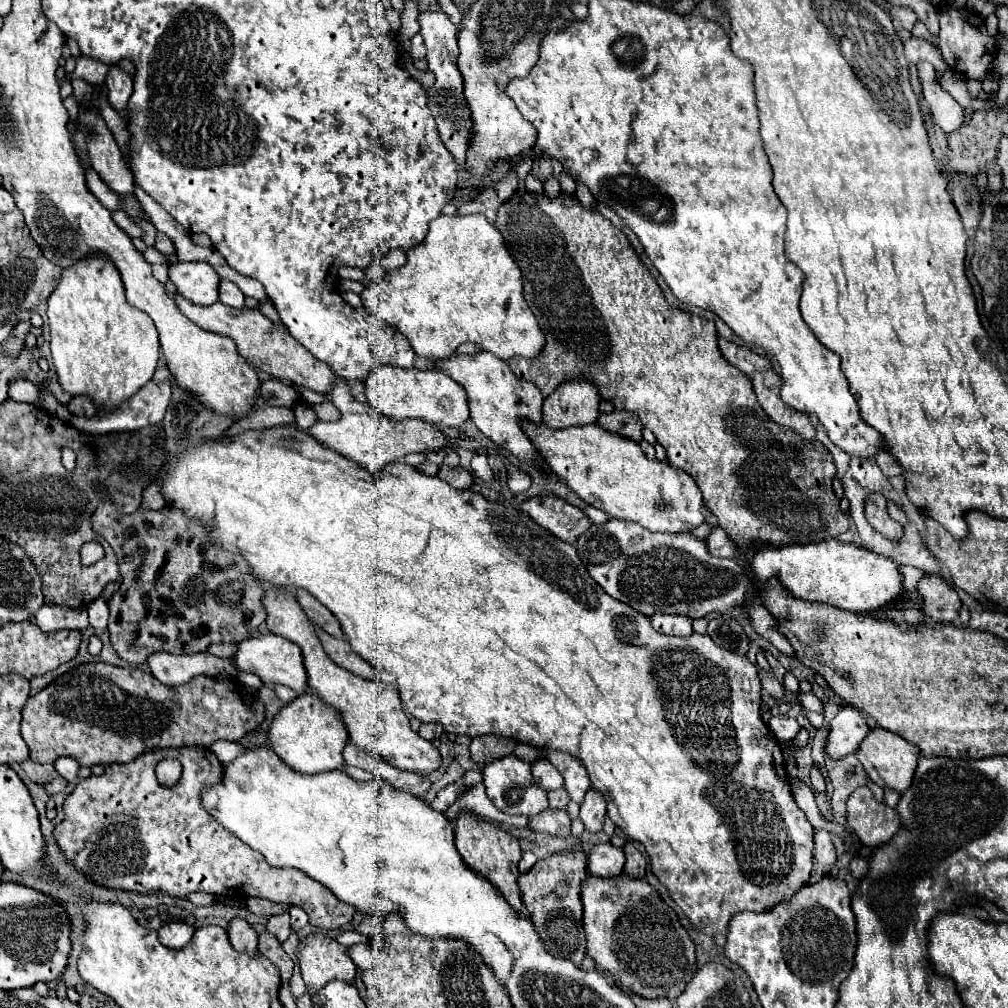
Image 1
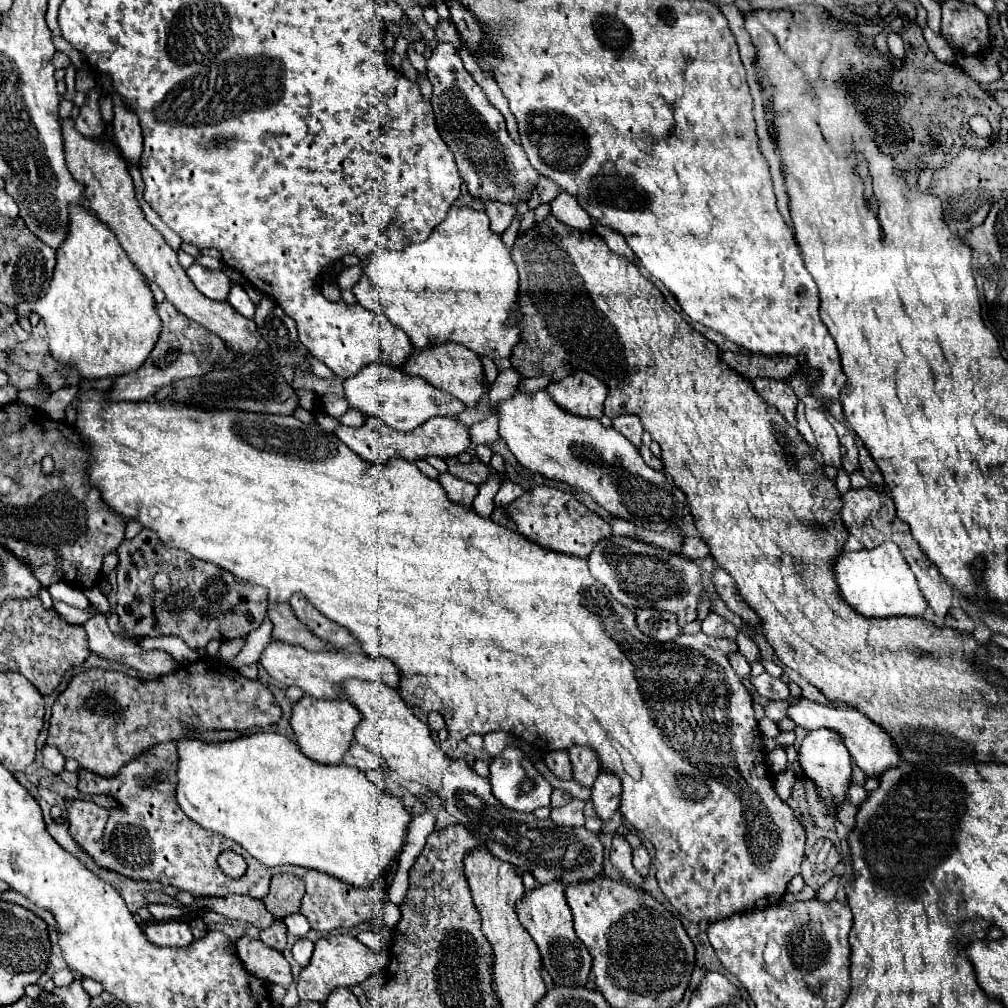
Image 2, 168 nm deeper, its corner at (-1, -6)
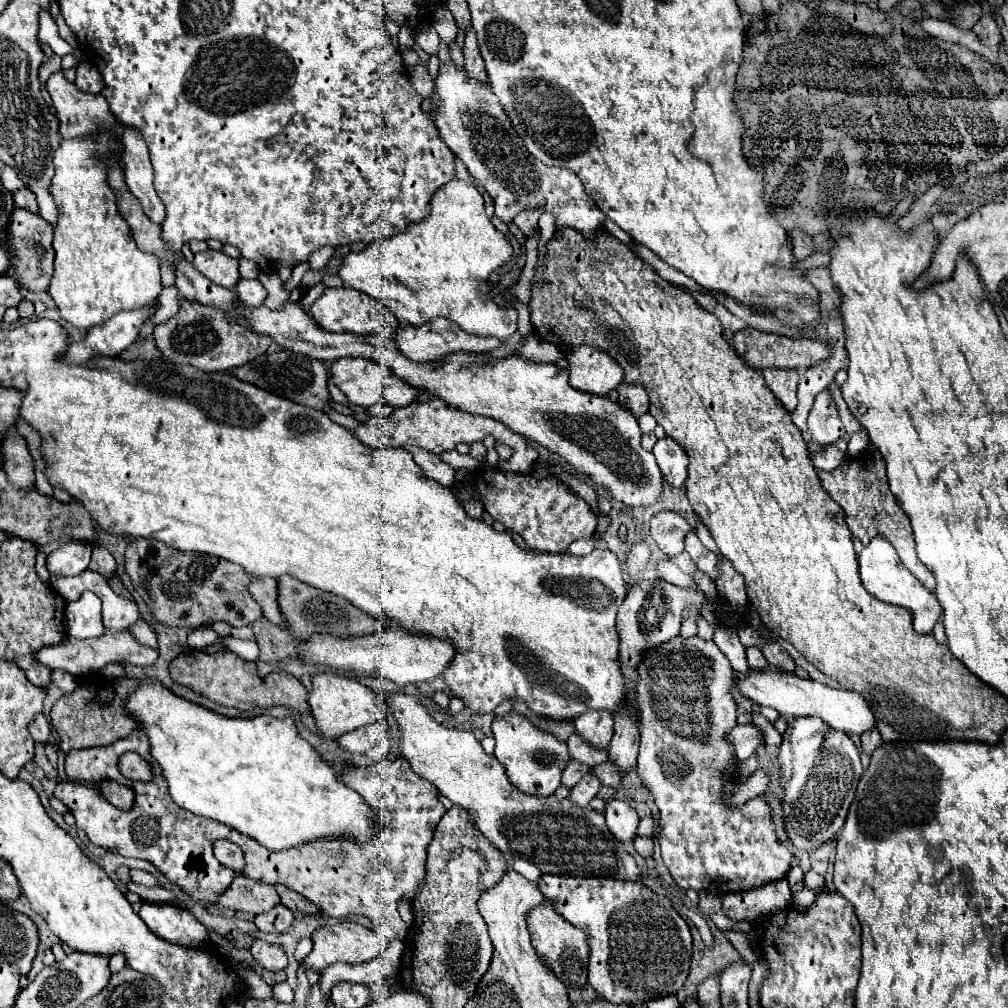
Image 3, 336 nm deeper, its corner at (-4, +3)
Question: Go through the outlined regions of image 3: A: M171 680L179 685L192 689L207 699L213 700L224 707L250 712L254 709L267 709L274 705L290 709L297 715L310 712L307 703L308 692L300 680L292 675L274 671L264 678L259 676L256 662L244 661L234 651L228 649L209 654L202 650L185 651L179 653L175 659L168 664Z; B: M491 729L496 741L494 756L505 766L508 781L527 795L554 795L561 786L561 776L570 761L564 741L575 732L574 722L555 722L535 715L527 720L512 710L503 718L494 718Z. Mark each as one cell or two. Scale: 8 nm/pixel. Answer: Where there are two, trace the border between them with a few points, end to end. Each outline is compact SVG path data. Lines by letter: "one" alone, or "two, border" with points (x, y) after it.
A: one
B: two, border (529, 720), (534, 726), (563, 742)

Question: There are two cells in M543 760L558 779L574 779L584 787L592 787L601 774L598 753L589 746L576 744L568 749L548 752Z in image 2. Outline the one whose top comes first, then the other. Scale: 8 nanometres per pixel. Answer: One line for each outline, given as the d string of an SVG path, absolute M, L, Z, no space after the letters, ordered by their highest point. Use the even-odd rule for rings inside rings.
M576 744L567 749L573 766L573 779L581 786L592 787L596 777L601 774L598 753L589 746Z
M567 749L548 752L544 755L543 760L558 779L563 781L573 779L573 766Z

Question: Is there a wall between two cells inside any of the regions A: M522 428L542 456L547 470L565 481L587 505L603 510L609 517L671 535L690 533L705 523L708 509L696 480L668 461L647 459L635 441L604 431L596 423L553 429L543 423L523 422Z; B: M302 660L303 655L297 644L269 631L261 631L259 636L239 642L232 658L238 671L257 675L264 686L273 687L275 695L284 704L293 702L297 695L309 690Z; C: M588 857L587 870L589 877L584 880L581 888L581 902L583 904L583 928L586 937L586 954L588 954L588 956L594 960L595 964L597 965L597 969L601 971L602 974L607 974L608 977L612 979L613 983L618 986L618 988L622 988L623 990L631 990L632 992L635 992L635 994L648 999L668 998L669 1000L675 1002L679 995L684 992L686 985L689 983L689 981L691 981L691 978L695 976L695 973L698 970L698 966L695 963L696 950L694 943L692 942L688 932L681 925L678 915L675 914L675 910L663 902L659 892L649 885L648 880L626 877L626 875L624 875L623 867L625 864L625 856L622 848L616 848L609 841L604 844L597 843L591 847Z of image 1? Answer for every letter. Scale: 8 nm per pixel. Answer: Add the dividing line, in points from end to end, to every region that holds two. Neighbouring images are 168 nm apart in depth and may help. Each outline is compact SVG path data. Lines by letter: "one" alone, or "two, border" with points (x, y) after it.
A: one
B: two, border (271, 686), (275, 684), (287, 685), (297, 694)
C: two, border (623, 875), (614, 875), (612, 877), (589, 876)

